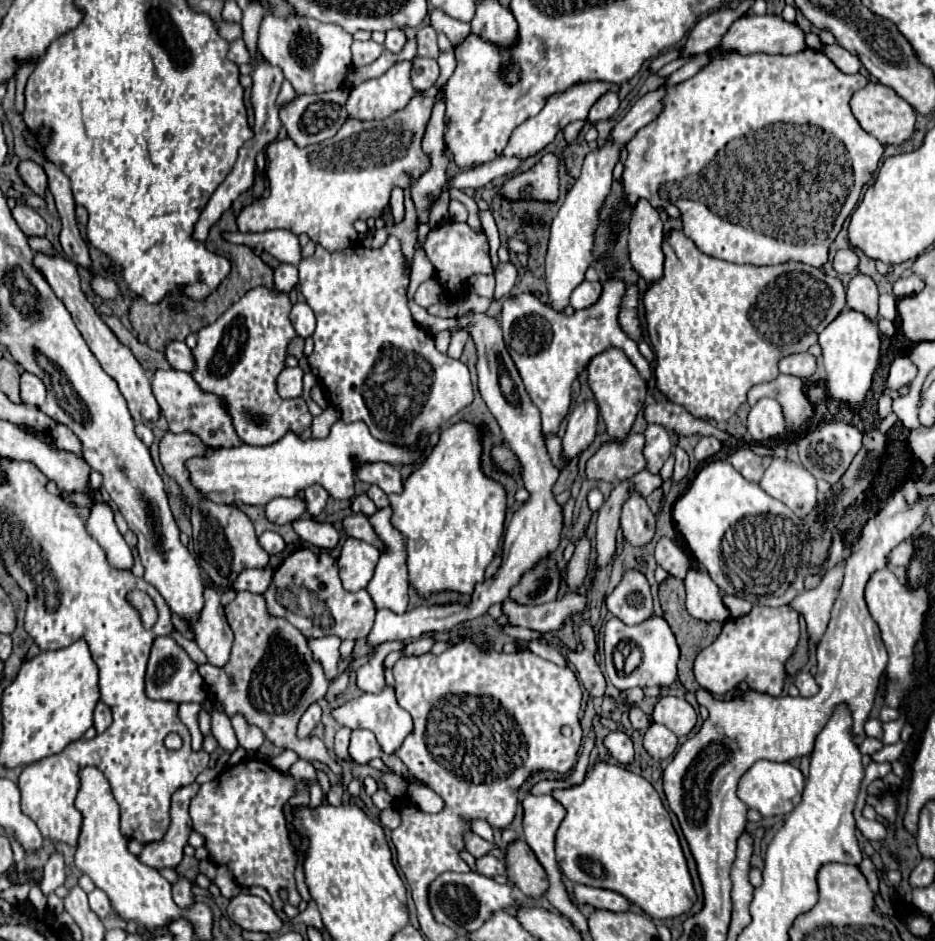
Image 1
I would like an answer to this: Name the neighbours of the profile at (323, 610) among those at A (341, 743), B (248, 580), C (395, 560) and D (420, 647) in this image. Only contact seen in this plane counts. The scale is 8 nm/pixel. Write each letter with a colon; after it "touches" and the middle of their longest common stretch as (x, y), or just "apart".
A: apart
B: touches (271, 582)
C: touches (371, 598)
D: apart

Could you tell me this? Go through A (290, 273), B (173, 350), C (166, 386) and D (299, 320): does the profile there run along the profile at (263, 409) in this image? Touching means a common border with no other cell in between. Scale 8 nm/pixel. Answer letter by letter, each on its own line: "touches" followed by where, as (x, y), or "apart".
A: touches (280, 290)
B: touches (191, 360)
C: touches (221, 401)
D: touches (291, 322)

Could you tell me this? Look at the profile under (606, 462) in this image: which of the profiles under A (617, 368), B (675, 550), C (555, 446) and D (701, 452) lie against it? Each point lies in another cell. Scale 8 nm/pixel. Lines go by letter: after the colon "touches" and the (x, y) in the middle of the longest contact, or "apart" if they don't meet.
A: touches (623, 440)
B: apart
C: apart
D: apart

